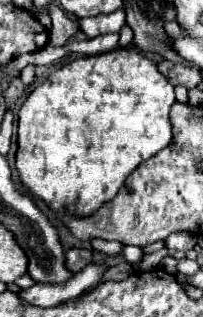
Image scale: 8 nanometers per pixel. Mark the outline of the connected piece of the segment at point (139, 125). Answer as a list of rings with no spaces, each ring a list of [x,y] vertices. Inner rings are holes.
[[[116,48],[104,54],[96,54],[96,56],[84,56],[84,58],[76,58],[68,64],[64,64],[62,68],[54,70],[22,104],[20,114],[18,114],[18,152],[16,152],[16,168],[20,172],[20,180],[22,184],[38,198],[42,198],[62,222],[72,220],[74,216],[84,216],[84,214],[92,214],[96,212],[104,202],[108,202],[108,198],[114,198],[116,192],[120,190],[120,186],[124,184],[124,180],[134,172],[134,168],[142,162],[152,158],[154,154],[158,154],[162,148],[166,148],[172,140],[172,130],[170,130],[170,122],[168,122],[168,112],[170,106],[176,102],[174,98],[174,86],[158,72],[156,62],[152,62],[150,58],[146,58],[140,50],[134,48]]]

